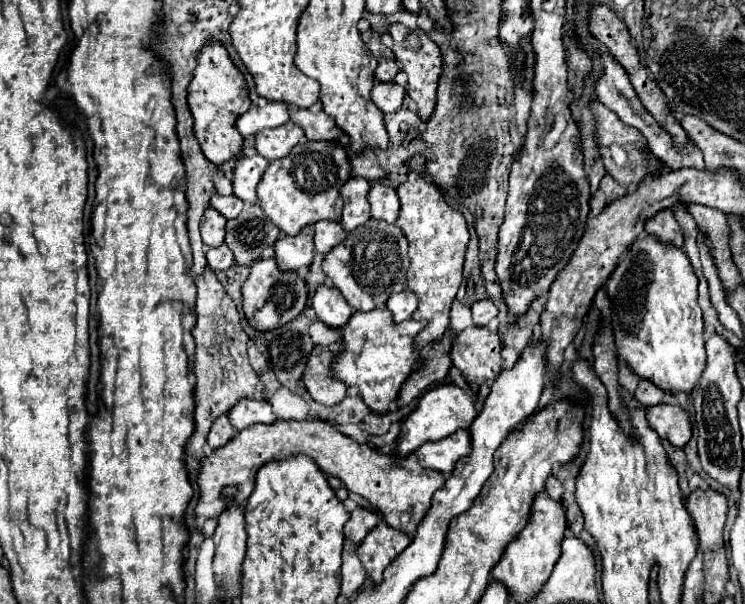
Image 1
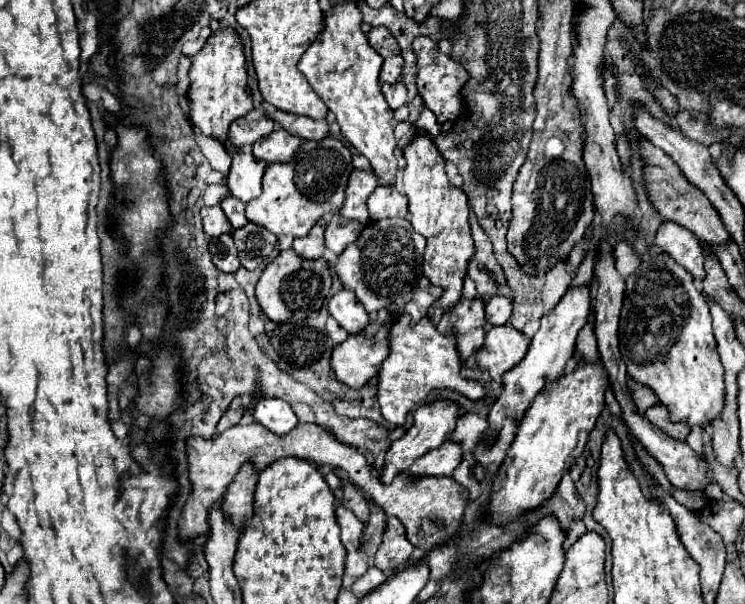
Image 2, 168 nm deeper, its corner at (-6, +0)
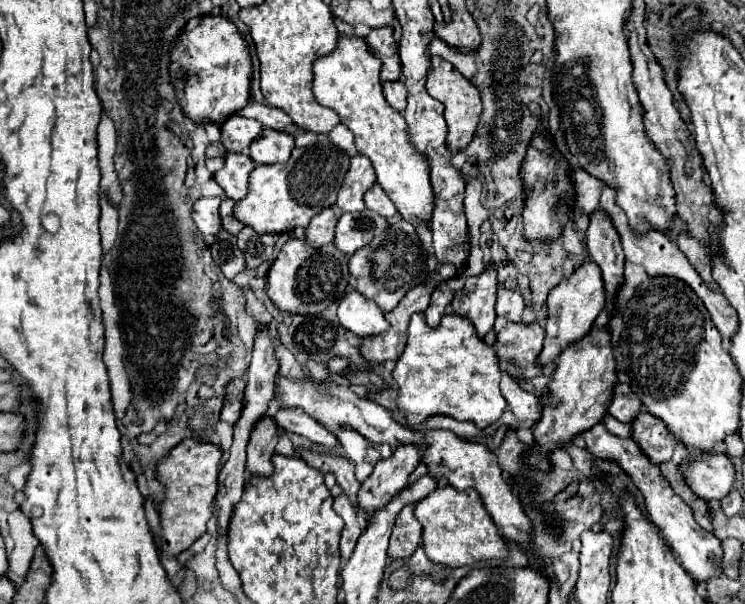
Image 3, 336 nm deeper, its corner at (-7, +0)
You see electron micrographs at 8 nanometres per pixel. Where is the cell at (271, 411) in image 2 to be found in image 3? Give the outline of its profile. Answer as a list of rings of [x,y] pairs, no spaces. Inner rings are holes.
[[[282,407],[276,415],[274,415],[274,421],[286,429],[286,431],[292,431],[292,433],[298,433],[302,437],[308,437],[312,443],[318,443],[318,445],[324,445],[328,449],[334,449],[338,447],[338,439],[332,431],[328,431],[324,425],[316,423],[316,419],[312,419],[310,415],[306,415],[304,411],[300,409],[286,409]]]

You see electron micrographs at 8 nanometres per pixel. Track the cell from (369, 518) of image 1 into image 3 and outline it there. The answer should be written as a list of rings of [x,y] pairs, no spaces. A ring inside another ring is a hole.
[[[298,449],[298,455],[312,467],[316,467],[322,473],[332,473],[336,477],[336,483],[342,487],[342,491],[350,497],[352,505],[356,505],[356,495],[360,489],[360,483],[354,475],[354,465],[338,455],[320,455],[310,449]]]

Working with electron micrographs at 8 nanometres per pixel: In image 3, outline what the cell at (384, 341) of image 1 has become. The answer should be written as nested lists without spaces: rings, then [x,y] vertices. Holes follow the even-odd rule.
[[[424,313],[412,315],[408,343],[392,375],[398,383],[398,407],[406,413],[408,425],[418,425],[434,415],[448,415],[486,429],[506,409],[506,399],[500,393],[500,357],[462,315],[446,315],[438,329],[426,325]]]

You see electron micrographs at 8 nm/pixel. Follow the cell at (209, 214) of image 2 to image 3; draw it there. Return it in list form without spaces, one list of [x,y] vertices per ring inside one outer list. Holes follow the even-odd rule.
[[[202,197],[200,201],[194,203],[192,219],[202,235],[216,235],[220,231],[220,197]]]

